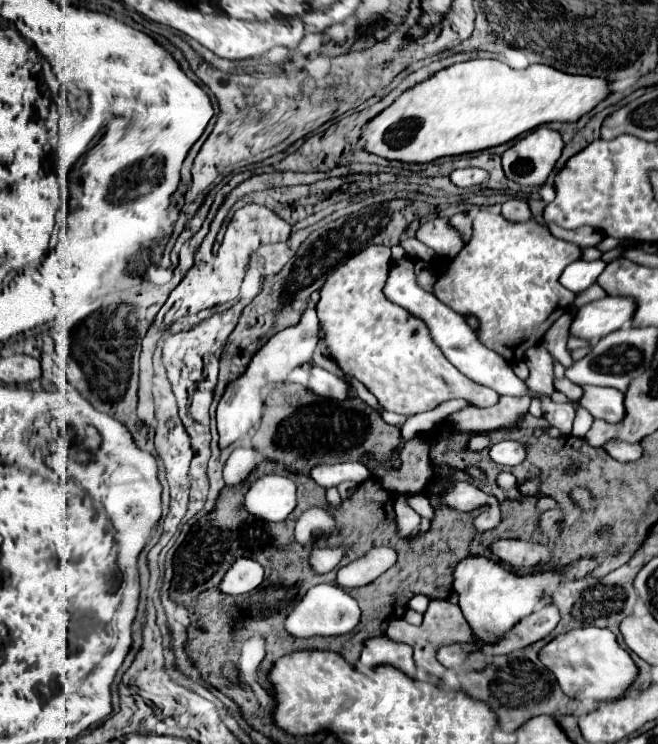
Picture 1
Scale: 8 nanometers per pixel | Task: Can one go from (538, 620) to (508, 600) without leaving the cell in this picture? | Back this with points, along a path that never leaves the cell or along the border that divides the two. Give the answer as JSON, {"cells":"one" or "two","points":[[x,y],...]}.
{"cells":"two","points":[[483,643],[495,643],[496,640],[503,639],[504,634],[509,632],[513,625],[516,625],[523,617],[528,617],[539,606]]}

